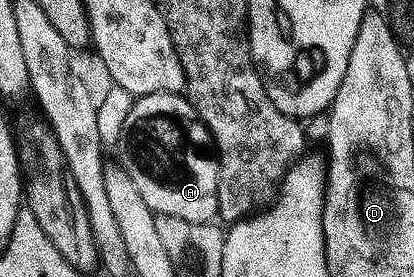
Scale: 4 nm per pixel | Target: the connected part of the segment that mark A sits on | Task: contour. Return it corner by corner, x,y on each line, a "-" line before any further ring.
159,92
139,97
133,103
125,128
121,132
118,147
119,167
123,168
130,178
134,178
134,186
138,186
138,194
142,194
142,202
150,206
157,216
173,216
186,218
186,222
211,224
220,215
218,198
220,197
220,162
214,147
214,141
208,127
200,121
200,115
187,95
175,92

